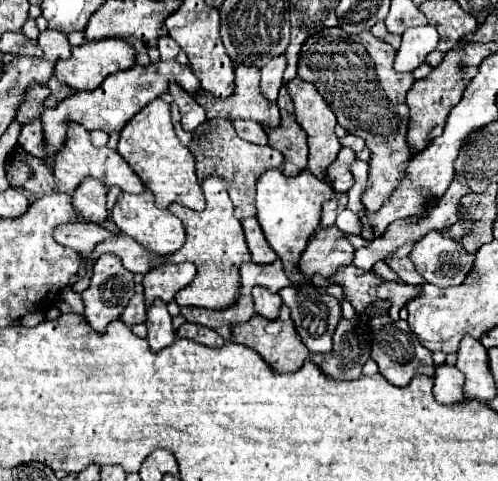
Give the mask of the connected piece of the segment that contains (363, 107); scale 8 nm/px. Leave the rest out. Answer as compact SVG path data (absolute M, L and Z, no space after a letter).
M329 27L319 31L319 35L311 35L299 53L297 77L313 83L331 111L335 111L337 123L347 133L361 137L371 149L369 187L363 195L367 213L375 213L387 203L399 183L407 177L407 163L415 157L415 151L407 143L409 107L405 103L405 95L415 79L413 75L397 73L393 61L395 49L371 35L371 31L347 35L341 27Z

